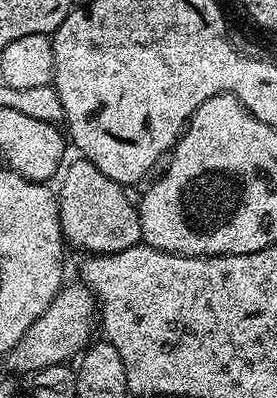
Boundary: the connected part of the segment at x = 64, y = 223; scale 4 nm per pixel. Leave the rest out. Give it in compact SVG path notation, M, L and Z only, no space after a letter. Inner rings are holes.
M77 157L73 164L68 164L64 172L65 180L61 183L61 191L57 195L57 212L61 218L61 233L66 244L69 243L89 255L114 255L123 249L131 249L142 242L141 222L137 216L137 207L129 200L129 195L122 184L116 183L107 173L98 169L90 159Z

